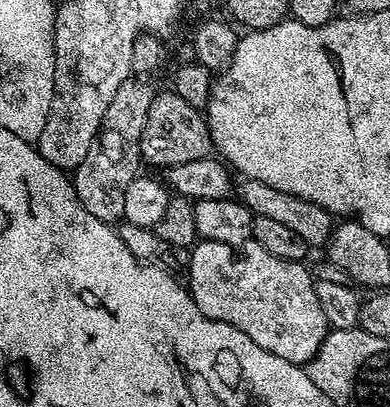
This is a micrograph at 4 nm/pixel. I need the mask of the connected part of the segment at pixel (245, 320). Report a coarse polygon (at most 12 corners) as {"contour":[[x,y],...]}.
{"contour":[[200,239],[206,317],[301,365],[330,328],[313,272],[251,241]]}

